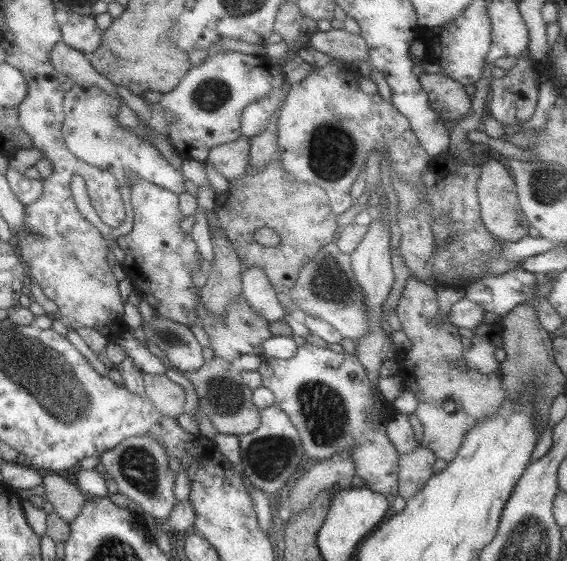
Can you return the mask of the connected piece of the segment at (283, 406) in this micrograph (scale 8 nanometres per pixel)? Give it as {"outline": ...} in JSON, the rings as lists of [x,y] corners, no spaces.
{"outline":[[[305,343],[296,348],[295,356],[291,359],[273,359],[260,355],[260,365],[256,371],[261,377],[261,386],[274,395],[273,404],[286,413],[289,421],[295,426],[307,457],[324,460],[341,450],[347,450],[353,460],[355,475],[363,481],[363,487],[383,495],[398,495],[399,454],[389,442],[385,429],[385,424],[393,419],[396,411],[392,403],[384,398],[379,403],[381,407],[375,407],[373,383],[366,379],[365,369],[353,354]]]}

